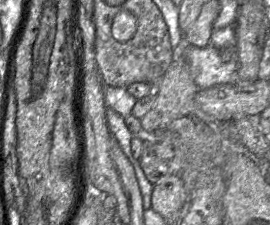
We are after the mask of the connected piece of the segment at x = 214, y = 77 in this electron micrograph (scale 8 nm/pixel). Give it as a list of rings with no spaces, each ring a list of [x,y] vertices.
[[[183,37],[173,49],[172,59],[183,55],[189,64],[191,76],[199,89],[207,89],[216,85],[236,80],[237,52],[235,57],[224,62],[220,51],[208,44],[203,48],[190,45]]]

